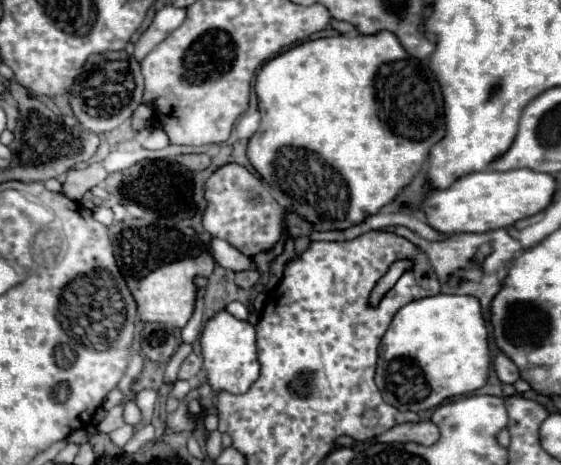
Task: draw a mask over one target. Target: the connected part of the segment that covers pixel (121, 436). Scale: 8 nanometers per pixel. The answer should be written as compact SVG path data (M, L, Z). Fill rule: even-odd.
M122 425L122 427L118 427L118 429L114 429L114 431L110 433L110 439L112 439L114 445L124 447L124 445L132 439L132 431L134 431L132 425Z

